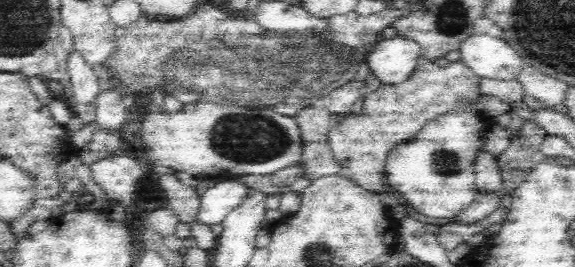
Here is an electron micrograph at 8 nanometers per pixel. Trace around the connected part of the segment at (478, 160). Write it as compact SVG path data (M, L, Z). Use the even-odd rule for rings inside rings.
M482 148L475 158L475 184L479 195L496 193L503 195L503 178L497 164L497 158Z

